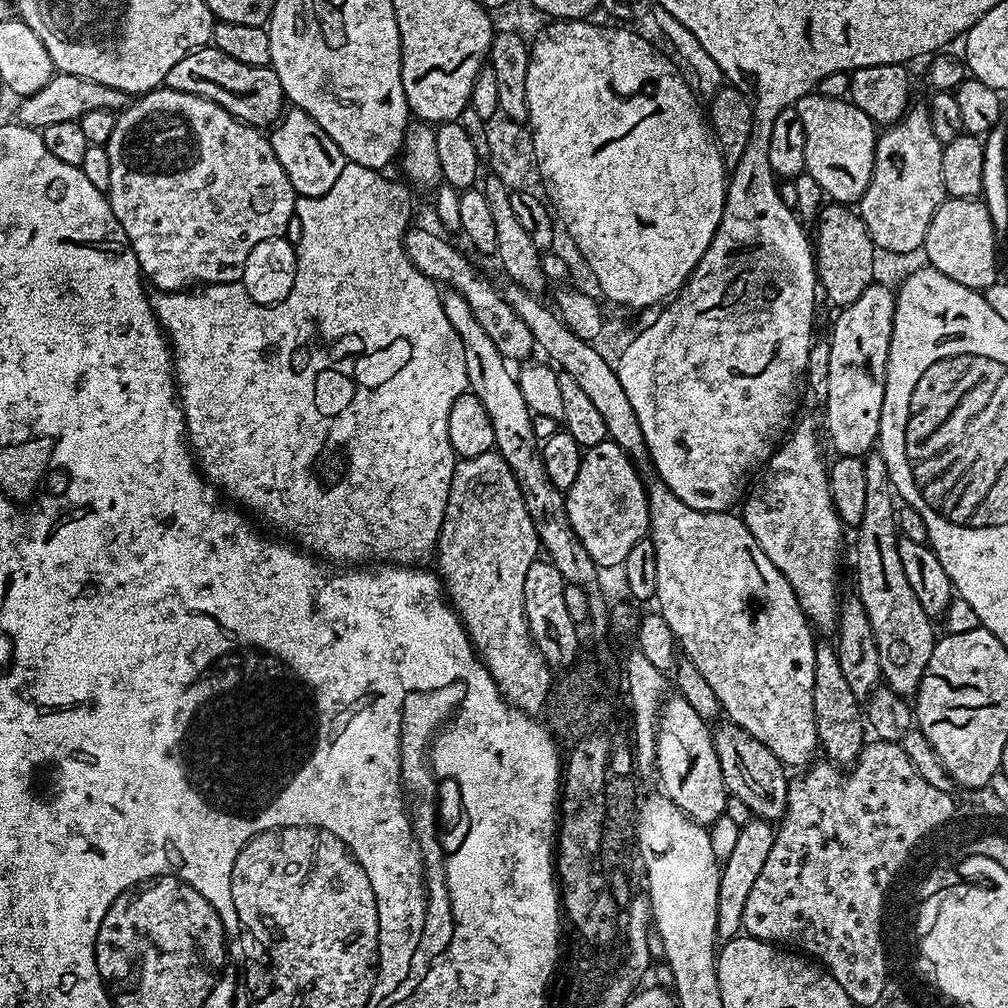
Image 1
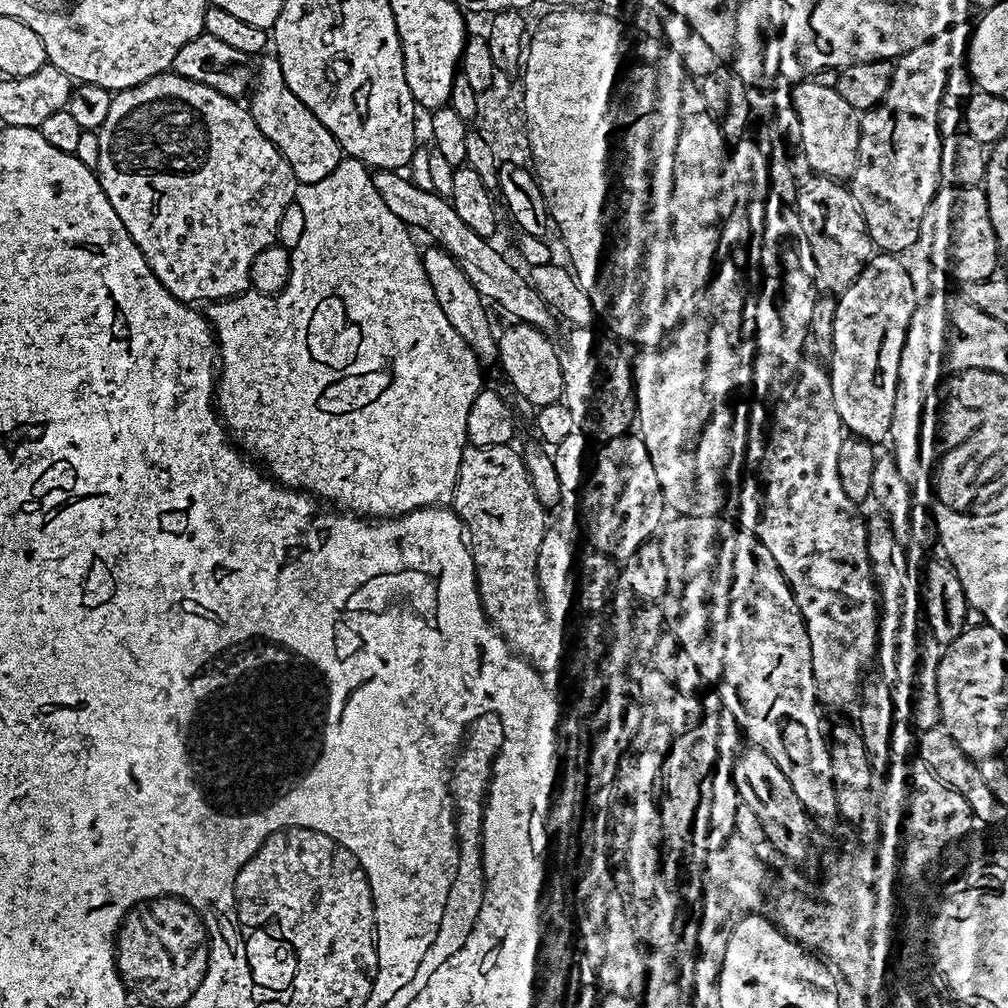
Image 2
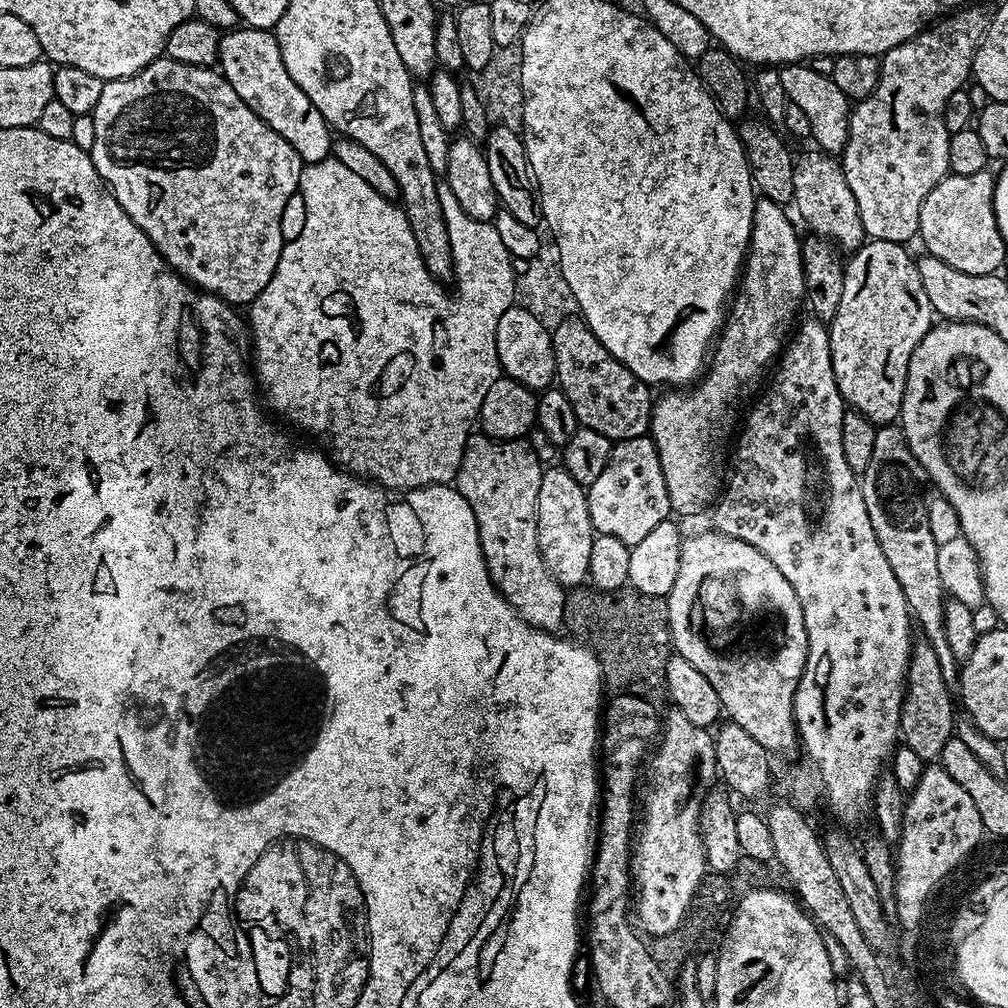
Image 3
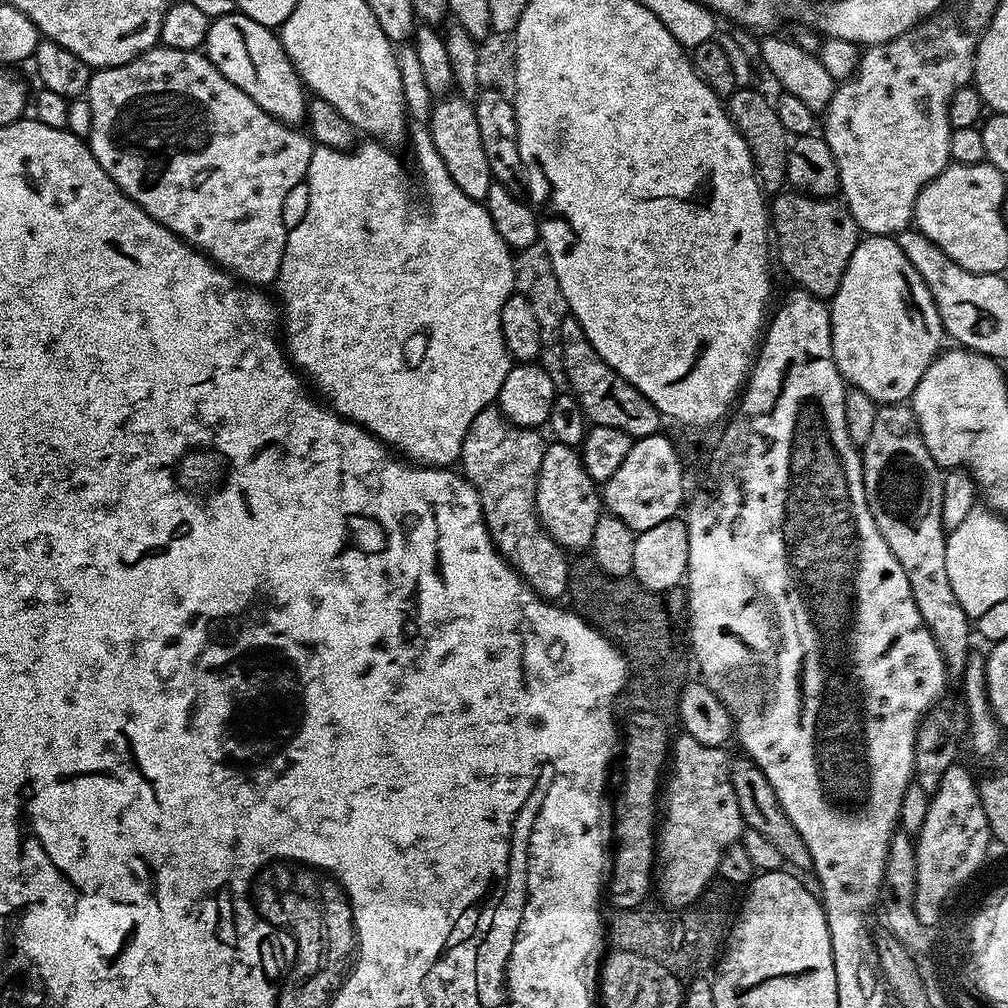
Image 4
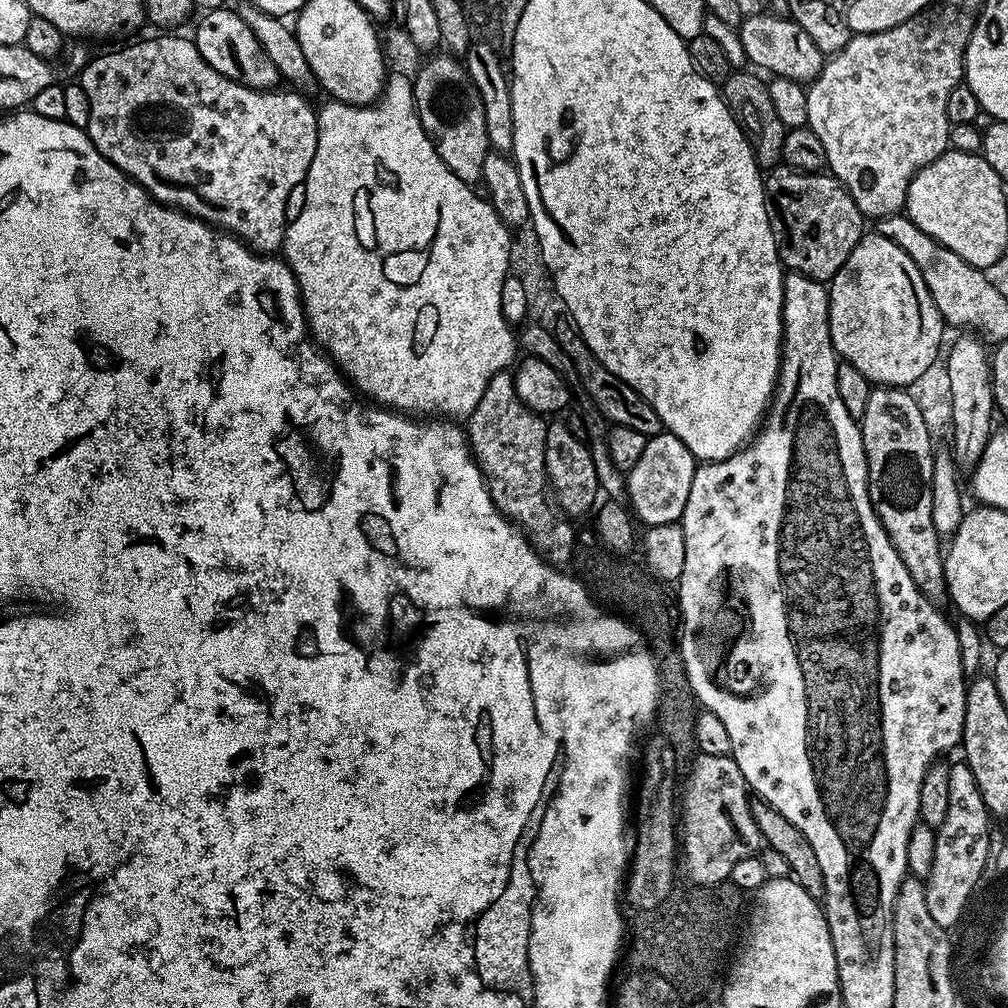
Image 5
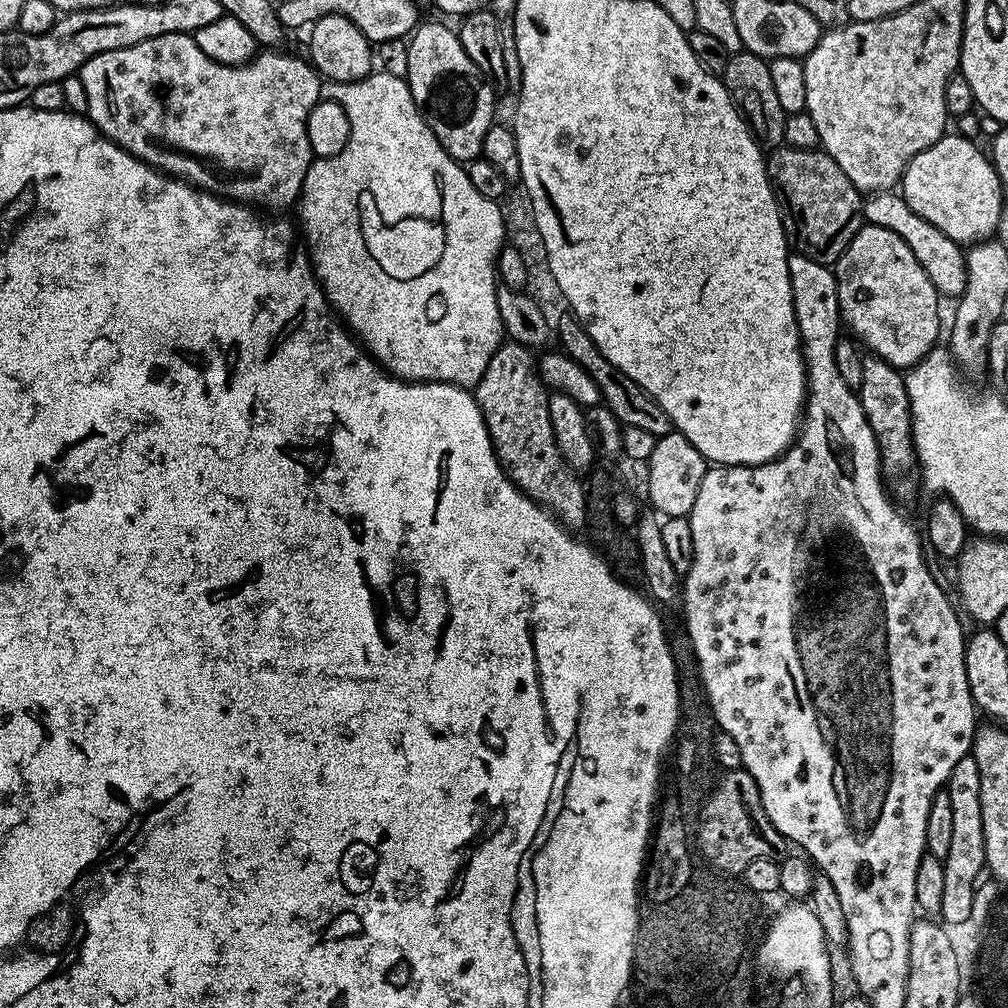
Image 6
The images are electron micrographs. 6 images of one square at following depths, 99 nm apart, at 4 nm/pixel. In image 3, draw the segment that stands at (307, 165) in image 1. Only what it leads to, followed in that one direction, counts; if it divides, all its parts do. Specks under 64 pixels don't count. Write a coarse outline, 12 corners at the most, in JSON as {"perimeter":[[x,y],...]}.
{"perimeter":[[275,35],[220,38],[218,68],[305,164],[334,133],[290,78]]}

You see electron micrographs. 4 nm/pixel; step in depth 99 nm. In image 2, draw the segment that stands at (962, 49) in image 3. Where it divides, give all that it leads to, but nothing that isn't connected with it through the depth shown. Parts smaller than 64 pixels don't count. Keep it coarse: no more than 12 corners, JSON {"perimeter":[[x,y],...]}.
{"perimeter":[[973,25],[895,61],[860,116],[850,187],[904,254],[942,187],[938,102]]}

